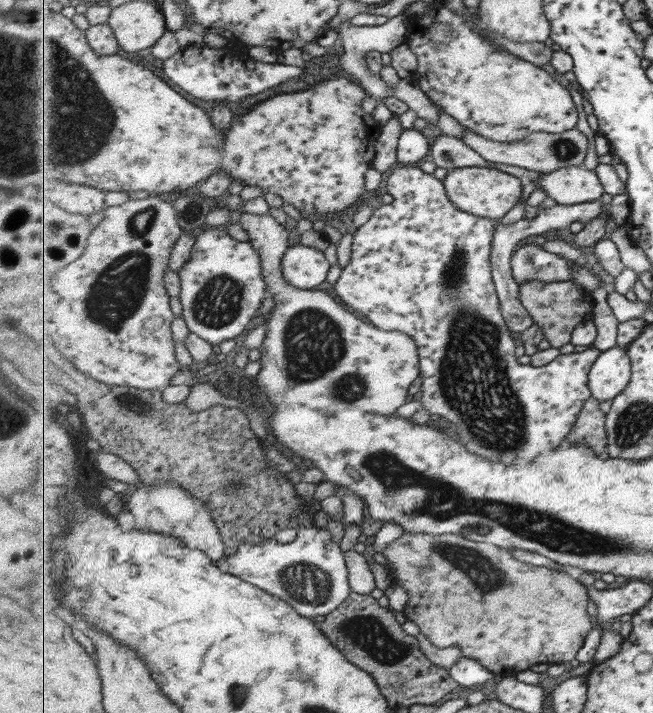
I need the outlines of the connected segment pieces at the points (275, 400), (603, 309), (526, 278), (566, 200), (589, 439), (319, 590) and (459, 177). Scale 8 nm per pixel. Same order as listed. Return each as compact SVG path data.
M242 212L240 222L248 233L248 241L260 254L268 293L273 295L276 302L271 317L266 320L268 331L260 347L259 362L262 368L255 376L258 388L267 400L275 406L281 406L283 398L283 404L303 404L323 414L353 408L371 412L373 415L392 415L395 410L399 410L407 402L409 388L421 372L419 345L415 343L414 337L404 332L385 331L373 323L359 320L355 314L345 312L345 308L339 302L335 302L332 292L310 292L295 288L285 280L282 267L285 253L289 248L289 232L285 230L285 226L269 214L250 212Z
M587 269L587 271L589 271L599 283L597 290L589 292L592 298L593 308L590 318L593 324L595 324L595 328L597 328L597 338L595 338L595 342L593 342L592 346L595 346L595 348L601 350L601 352L606 352L617 344L619 322L608 305L608 293L604 286L602 287L603 282L600 280L600 277L592 272L591 269Z
M532 243L520 246L512 256L512 271L518 284L527 282L559 282L570 281L574 278L574 266L578 266L573 260L565 259L553 252L547 252L545 248Z
M583 166L560 168L534 182L559 204L572 205L600 200L605 193L604 184L593 170Z
M593 396L585 403L581 416L576 420L577 424L567 436L566 442L586 444L599 456L609 458L607 419L607 414L603 414L601 410L599 400Z
M313 524L307 528L299 525L297 537L290 543L279 543L273 538L244 542L226 562L229 574L285 600L304 617L327 616L347 602L351 595L345 550L340 543L333 542L333 536L325 528Z
M471 166L449 171L444 178L444 185L449 198L462 210L483 218L500 219L517 206L523 196L524 179L517 178L497 170L483 166Z

